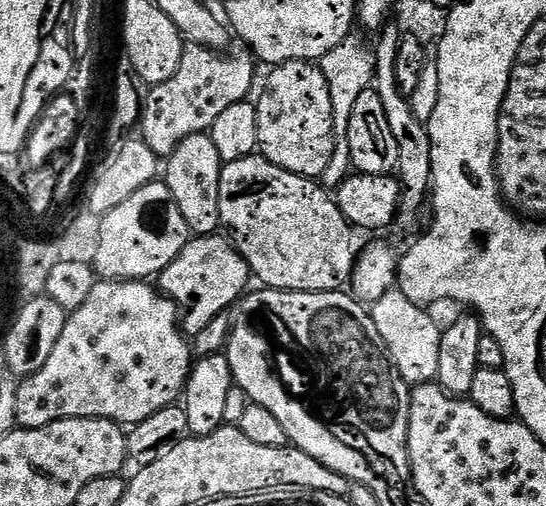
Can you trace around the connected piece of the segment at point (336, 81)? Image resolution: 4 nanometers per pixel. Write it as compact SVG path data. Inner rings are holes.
M351 34L346 36L344 42L340 42L339 46L333 47L328 54L322 56L318 61L318 65L324 74L325 81L328 82L329 94L332 97L334 136L332 161L329 162L329 166L320 178L320 182L324 188L336 190L352 170L348 125L351 122L352 109L356 106L360 94L373 85L375 72L374 51L370 46L367 47L357 34Z

